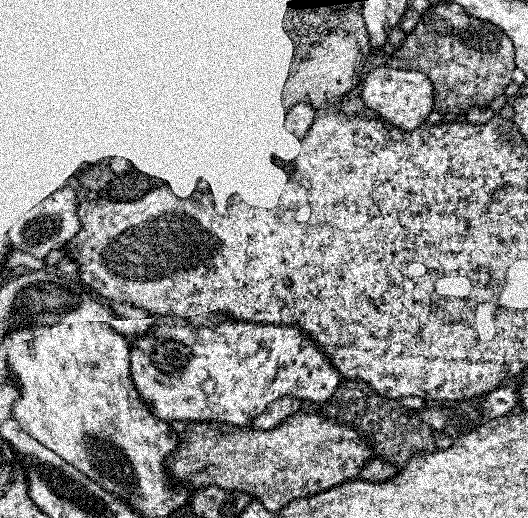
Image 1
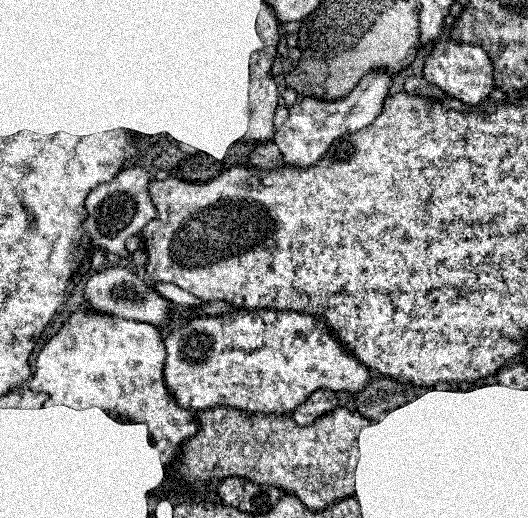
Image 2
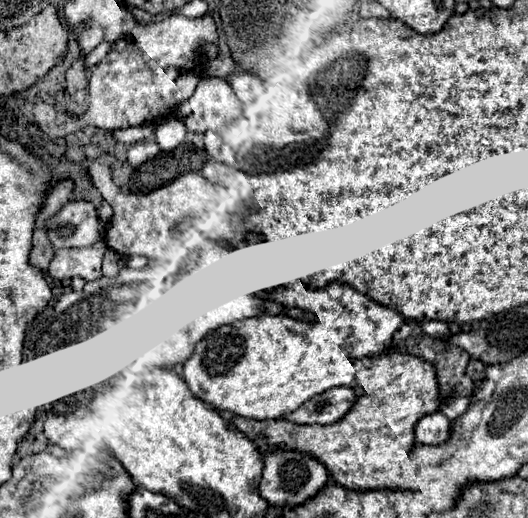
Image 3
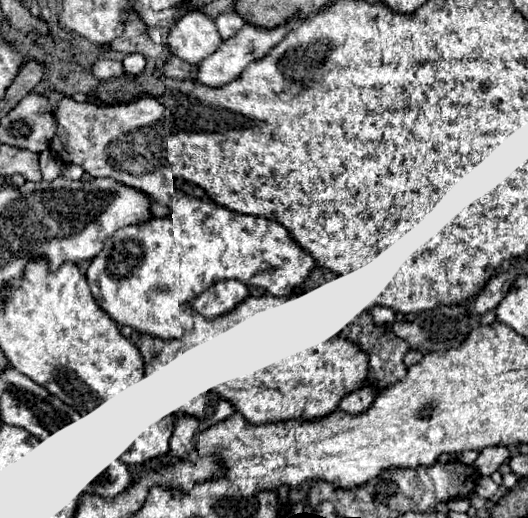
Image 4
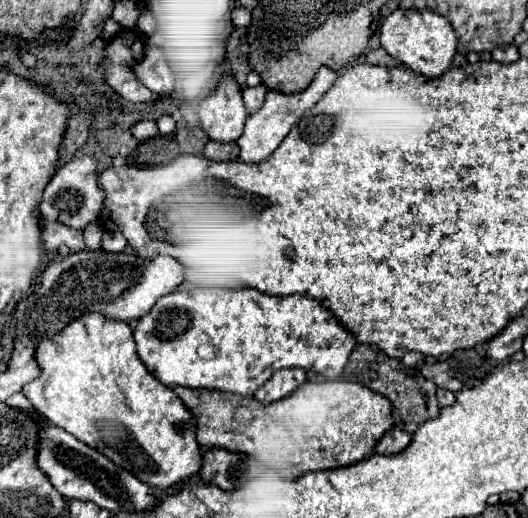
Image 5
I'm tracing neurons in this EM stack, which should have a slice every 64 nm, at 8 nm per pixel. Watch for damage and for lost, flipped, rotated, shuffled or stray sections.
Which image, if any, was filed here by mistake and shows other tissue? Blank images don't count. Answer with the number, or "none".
none

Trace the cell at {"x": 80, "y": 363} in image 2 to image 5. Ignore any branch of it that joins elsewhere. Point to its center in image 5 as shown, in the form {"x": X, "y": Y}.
{"x": 92, "y": 384}

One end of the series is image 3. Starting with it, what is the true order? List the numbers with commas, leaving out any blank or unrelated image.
3, 4, 5, 1, 2

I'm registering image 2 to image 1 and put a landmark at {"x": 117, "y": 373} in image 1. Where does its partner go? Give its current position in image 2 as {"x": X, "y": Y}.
{"x": 151, "y": 368}

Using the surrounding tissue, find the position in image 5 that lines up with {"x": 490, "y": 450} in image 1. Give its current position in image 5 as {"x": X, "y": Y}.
{"x": 490, "y": 404}

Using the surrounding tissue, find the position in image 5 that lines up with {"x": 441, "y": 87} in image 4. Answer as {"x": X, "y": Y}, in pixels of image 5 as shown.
{"x": 472, "y": 147}

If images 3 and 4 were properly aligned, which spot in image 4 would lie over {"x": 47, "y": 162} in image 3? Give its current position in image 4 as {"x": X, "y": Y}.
{"x": 4, "y": 56}

